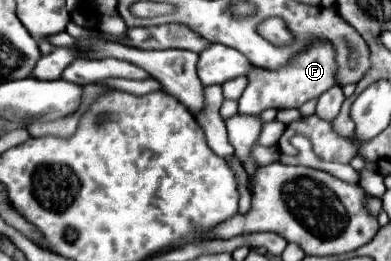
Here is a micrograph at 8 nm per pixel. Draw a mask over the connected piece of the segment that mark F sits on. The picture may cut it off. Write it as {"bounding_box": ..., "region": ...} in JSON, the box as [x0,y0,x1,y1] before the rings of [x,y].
{"bounding_box":[237,42,335,116],"region":[[[315,42],[311,50],[301,50],[287,66],[281,66],[279,70],[263,70],[253,66],[247,74],[247,88],[237,100],[239,114],[259,116],[267,108],[301,108],[307,100],[319,98],[335,84],[335,50],[331,50],[327,42]]]}

